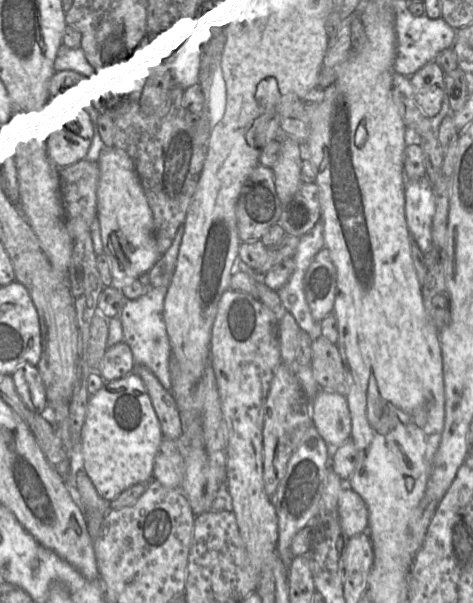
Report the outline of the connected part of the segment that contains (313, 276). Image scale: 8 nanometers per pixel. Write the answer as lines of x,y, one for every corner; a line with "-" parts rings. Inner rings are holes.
326,248
320,250
306,271
304,292
313,319
320,323
333,313
337,271

